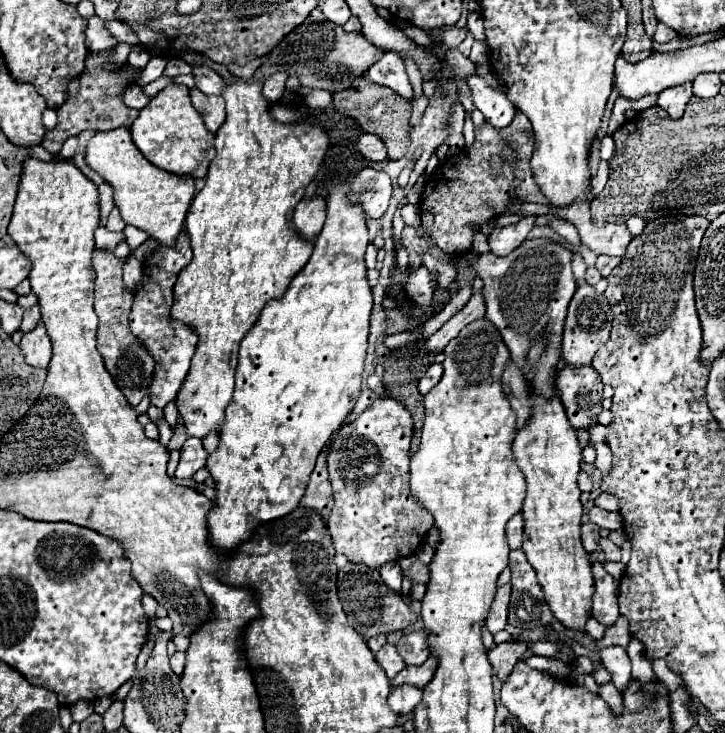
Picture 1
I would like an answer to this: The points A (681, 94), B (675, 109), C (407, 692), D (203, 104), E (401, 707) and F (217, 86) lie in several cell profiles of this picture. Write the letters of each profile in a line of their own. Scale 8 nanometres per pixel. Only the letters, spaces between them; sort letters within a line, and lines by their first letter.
A B
C E
D
F

